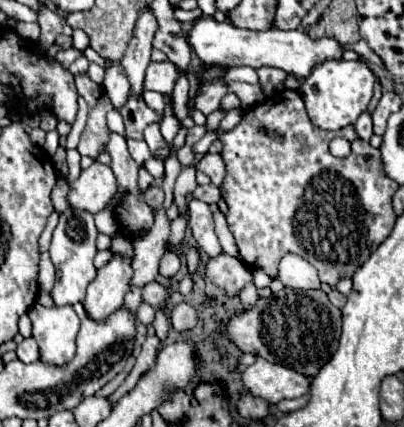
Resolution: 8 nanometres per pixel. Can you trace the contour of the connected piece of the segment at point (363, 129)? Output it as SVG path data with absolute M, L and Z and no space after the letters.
M367 111L357 119L355 131L357 131L357 135L359 135L361 139L365 139L365 141L369 141L369 137L373 135L373 129L371 129L371 115L369 115Z

